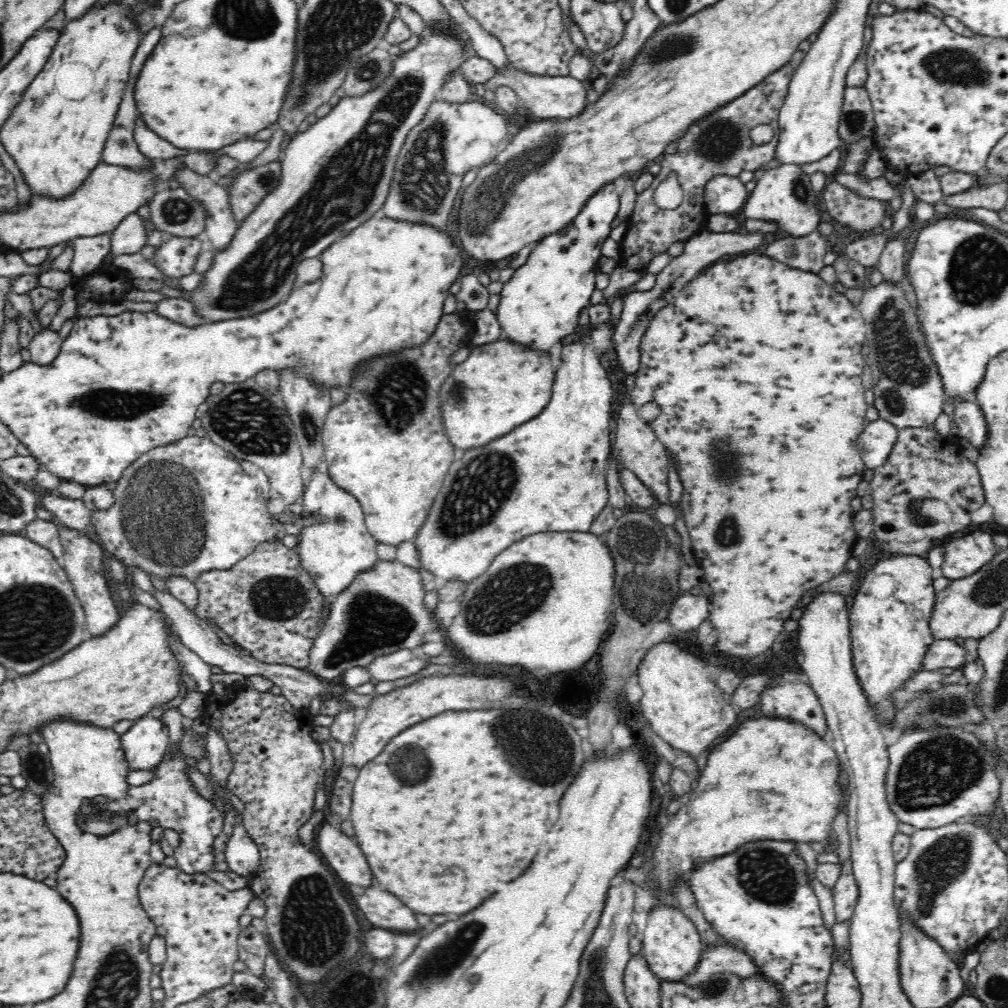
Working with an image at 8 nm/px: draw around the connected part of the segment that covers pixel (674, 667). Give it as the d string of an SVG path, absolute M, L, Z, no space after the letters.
M662 642L648 650L637 668L643 691L639 705L649 727L668 746L696 760L710 744L728 734L738 724L736 707L711 679L713 669L696 652L674 642Z

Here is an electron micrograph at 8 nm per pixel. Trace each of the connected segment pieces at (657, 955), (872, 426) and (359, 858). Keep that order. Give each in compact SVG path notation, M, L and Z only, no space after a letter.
M666 906L656 908L652 914L648 914L640 953L646 961L647 969L660 983L676 984L693 974L701 960L702 946L695 924L692 924L678 908Z
M882 417L868 421L864 430L858 435L857 449L868 470L876 470L886 462L896 444L899 428Z
M324 822L318 830L318 849L322 852L326 864L348 884L354 886L372 886L374 876L372 870L356 846L339 827L334 828Z

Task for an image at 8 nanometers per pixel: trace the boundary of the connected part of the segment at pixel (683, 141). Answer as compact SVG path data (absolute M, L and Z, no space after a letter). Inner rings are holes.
M808 40L802 41L788 63L758 81L752 88L735 96L730 102L718 105L718 108L708 116L690 123L686 132L676 140L676 152L674 154L664 152L660 156L658 159L660 172L654 176L649 188L637 194L635 207L625 221L626 234L620 243L620 257L616 260L622 270L626 272L644 270L654 256L664 254L675 242L685 244L695 235L706 232L709 212L703 198L706 184L716 176L738 177L744 171L756 172L773 160L774 147L778 142L778 112L786 99L793 72L804 60L810 47L811 43ZM761 124L768 124L774 134L774 138L764 146L756 144L750 138L750 131ZM671 177L676 178L683 197L676 208L663 209L654 202L653 192L661 182Z

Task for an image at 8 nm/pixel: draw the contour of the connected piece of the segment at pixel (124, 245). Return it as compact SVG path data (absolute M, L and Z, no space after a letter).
M138 212L126 215L111 234L108 258L116 260L117 256L122 254L139 252L144 246L147 246L147 236L148 232Z

